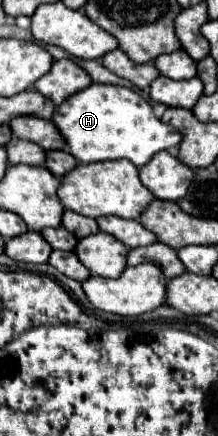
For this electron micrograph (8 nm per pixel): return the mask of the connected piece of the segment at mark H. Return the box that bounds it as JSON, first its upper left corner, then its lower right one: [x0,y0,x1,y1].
[52,83,182,167]

